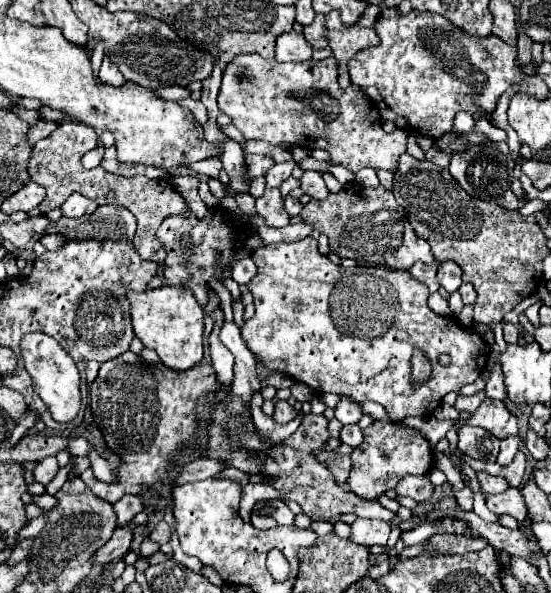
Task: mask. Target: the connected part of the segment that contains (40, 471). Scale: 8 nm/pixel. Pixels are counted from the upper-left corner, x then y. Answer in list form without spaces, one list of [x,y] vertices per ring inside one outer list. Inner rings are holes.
[[[49,456],[49,458],[43,458],[43,460],[37,462],[37,466],[35,466],[35,470],[33,470],[33,478],[35,478],[35,482],[49,484],[49,482],[55,478],[57,470],[59,470],[57,458],[55,458],[55,456],[53,456],[53,458]]]

